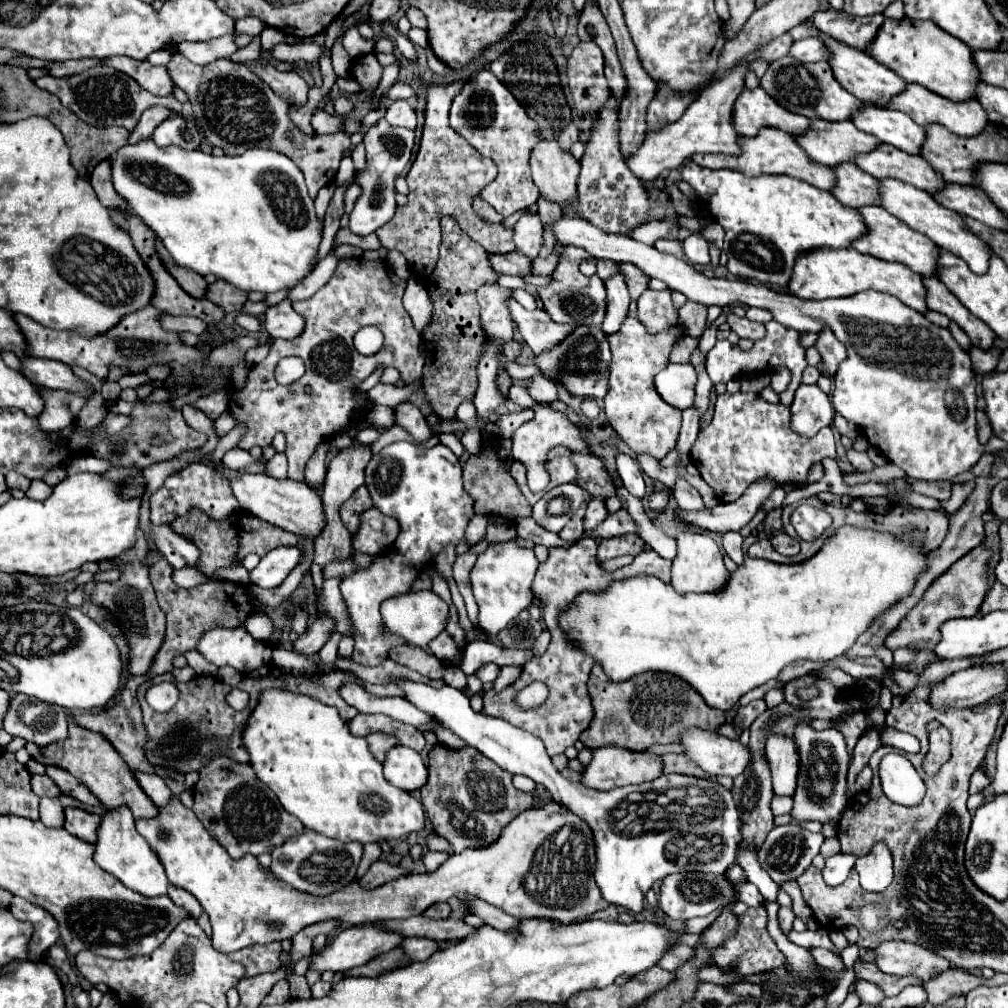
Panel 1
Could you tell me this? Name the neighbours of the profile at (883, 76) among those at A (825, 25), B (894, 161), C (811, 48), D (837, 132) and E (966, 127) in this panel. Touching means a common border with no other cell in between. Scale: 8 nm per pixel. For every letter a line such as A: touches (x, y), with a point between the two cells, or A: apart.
A: touches (843, 42)
B: apart
C: touches (827, 46)
D: apart
E: touches (898, 94)

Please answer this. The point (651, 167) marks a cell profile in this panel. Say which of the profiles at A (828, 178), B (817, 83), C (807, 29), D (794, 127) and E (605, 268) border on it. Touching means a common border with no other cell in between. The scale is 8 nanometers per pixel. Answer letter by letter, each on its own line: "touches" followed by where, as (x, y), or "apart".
A: touches (722, 153)
B: touches (778, 58)
C: touches (791, 36)
D: touches (732, 113)
E: apart

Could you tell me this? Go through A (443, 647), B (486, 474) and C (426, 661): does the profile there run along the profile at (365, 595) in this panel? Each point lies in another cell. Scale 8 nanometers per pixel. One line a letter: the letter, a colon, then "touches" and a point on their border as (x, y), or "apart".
A: apart
B: touches (465, 489)
C: touches (394, 648)

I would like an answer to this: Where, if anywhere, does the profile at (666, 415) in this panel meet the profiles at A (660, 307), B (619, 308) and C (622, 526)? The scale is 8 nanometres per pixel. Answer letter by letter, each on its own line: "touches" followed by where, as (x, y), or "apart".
A: touches (653, 334)
B: touches (619, 327)
C: apart

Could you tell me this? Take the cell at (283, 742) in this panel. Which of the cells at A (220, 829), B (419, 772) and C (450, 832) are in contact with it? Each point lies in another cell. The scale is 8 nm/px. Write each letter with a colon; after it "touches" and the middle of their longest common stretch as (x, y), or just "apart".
A: touches (276, 796)
B: touches (391, 783)
C: touches (423, 808)

